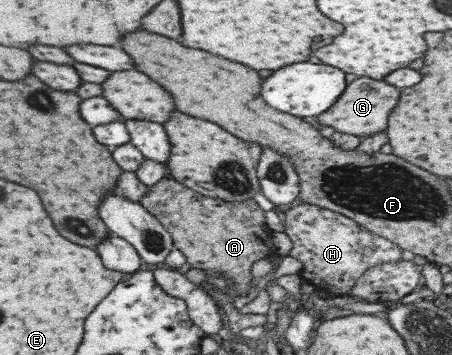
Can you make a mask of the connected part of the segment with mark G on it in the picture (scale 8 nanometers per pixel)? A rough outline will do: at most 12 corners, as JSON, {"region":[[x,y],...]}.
{"region":[[359,77],[331,108],[319,128],[365,138],[383,132],[401,94]]}

